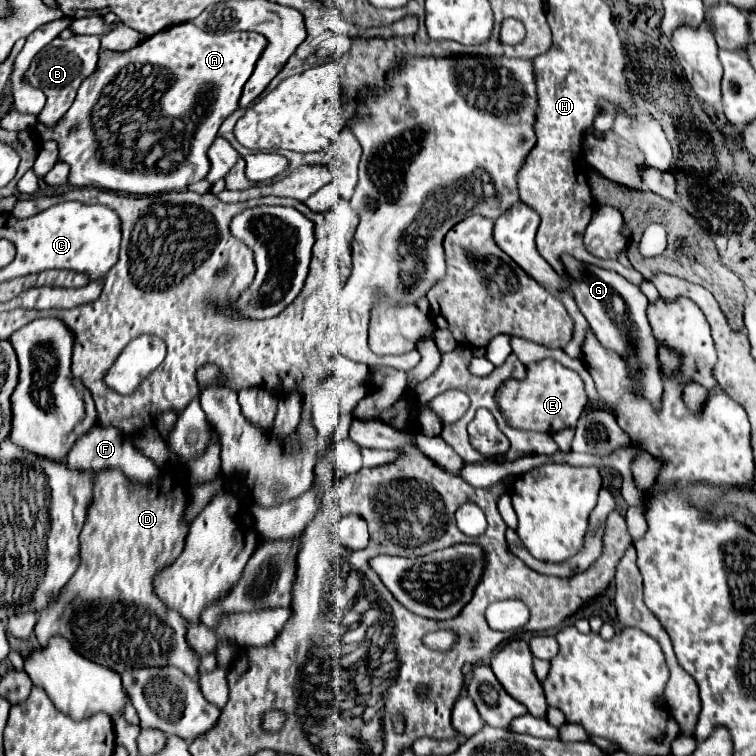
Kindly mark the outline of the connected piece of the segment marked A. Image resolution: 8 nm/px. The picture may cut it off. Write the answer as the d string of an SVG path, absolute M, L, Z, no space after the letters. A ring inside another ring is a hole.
M176 24L146 38L132 50L100 50L94 74L82 82L70 110L54 126L38 122L37 132L43 141L56 140L60 144L60 160L70 164L71 185L120 190L134 196L184 190L210 172L206 152L222 122L238 108L242 88L266 44L268 40L256 32L210 34L194 24ZM72 124L78 124L78 130L72 132Z

